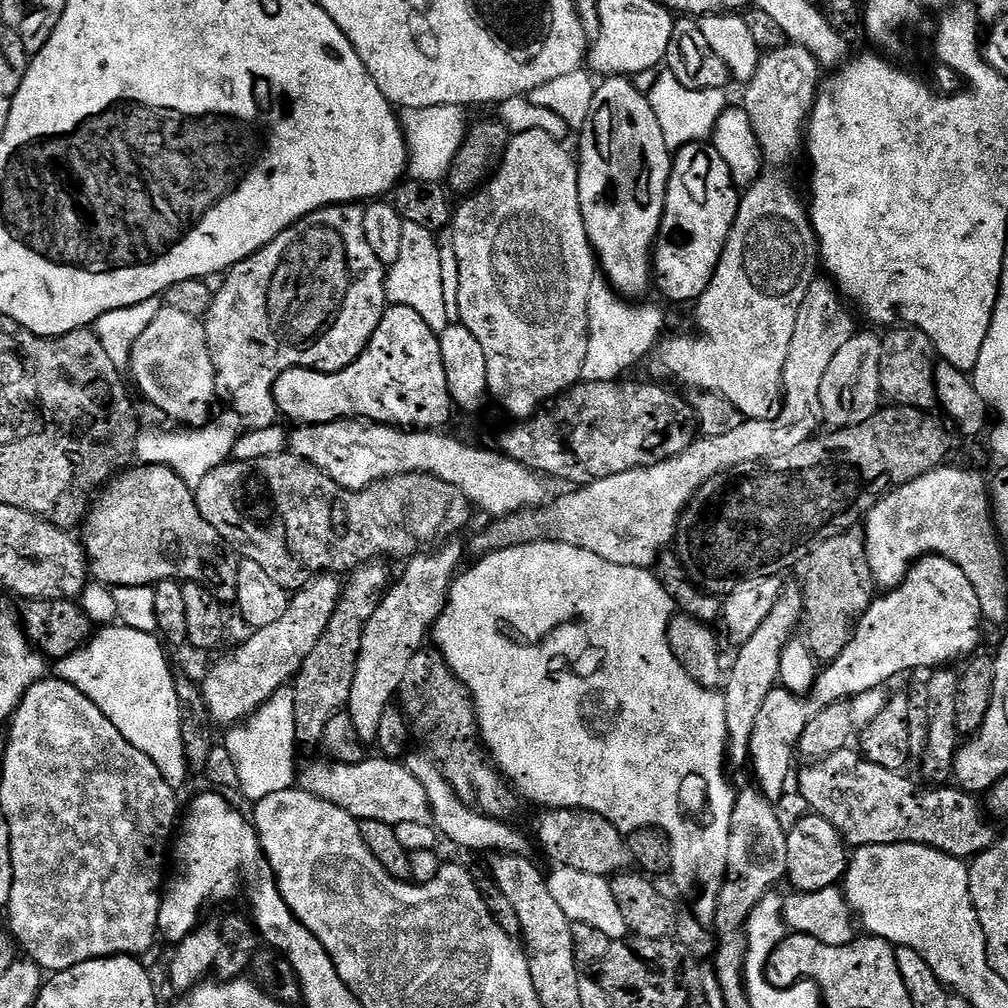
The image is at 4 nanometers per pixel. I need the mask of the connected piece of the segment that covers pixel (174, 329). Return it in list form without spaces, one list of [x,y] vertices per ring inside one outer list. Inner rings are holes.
[[[167,306],[161,307],[158,318],[146,326],[142,338],[134,342],[130,373],[136,388],[157,408],[165,412],[172,420],[177,420],[180,426],[200,426],[209,419],[208,411],[212,408],[212,400],[216,395],[216,371],[214,362],[210,358],[210,346],[206,338],[203,319],[195,320],[190,314],[182,314],[179,310],[170,310]]]

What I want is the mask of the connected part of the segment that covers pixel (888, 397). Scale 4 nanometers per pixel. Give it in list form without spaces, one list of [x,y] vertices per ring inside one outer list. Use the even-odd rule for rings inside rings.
[[[896,326],[887,337],[883,337],[882,343],[884,353],[880,363],[880,391],[885,401],[902,408],[919,408],[921,410],[932,410],[937,407],[936,387],[934,386],[934,374],[938,357],[936,347],[930,342],[930,338],[921,328],[909,328],[907,326]]]

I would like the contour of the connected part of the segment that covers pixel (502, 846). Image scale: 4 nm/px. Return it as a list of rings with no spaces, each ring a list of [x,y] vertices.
[[[420,755],[421,757],[411,756],[407,757],[406,766],[412,771],[414,778],[418,778],[418,782],[422,782],[422,786],[426,790],[426,798],[430,798],[432,819],[443,839],[445,836],[446,839],[453,840],[460,848],[477,848],[480,852],[494,847],[495,844],[495,851],[500,854],[520,854],[525,851],[522,837],[504,836],[503,827],[505,825],[503,823],[494,823],[491,816],[485,816],[479,811],[473,810],[469,805],[463,804],[456,797],[456,792],[448,785],[447,780],[440,775],[439,769],[432,763],[431,759],[425,758],[423,755]]]

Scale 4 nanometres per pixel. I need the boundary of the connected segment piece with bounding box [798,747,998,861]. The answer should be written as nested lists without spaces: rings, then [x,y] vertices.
[[[851,747],[838,750],[838,754],[830,754],[821,760],[805,763],[803,766],[805,768],[800,772],[798,784],[802,798],[806,798],[809,809],[815,815],[826,818],[826,822],[830,822],[830,826],[834,826],[834,830],[838,830],[844,837],[845,845],[853,849],[875,844],[921,844],[967,861],[983,854],[998,839],[998,832],[988,825],[989,817],[981,801],[979,804],[976,801],[979,799],[973,793],[965,792],[959,786],[924,786],[928,788],[920,789],[914,781],[904,777],[903,771],[886,770],[886,766],[870,762]]]

